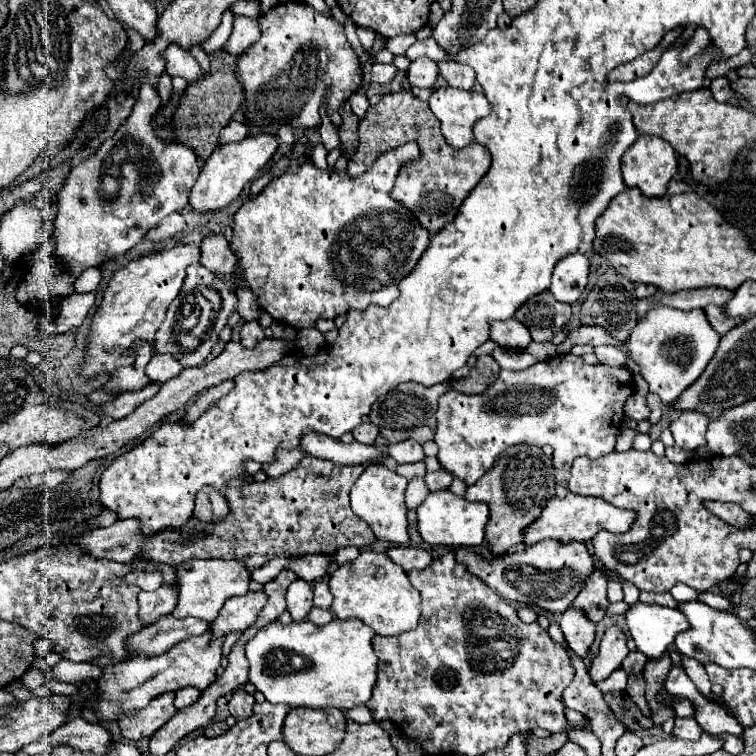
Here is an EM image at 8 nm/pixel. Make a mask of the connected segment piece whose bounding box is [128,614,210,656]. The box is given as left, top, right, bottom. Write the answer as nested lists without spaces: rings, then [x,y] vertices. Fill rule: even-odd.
[[[172,614],[162,616],[158,622],[146,626],[146,630],[138,632],[138,636],[130,636],[128,646],[138,654],[146,654],[146,656],[154,656],[154,654],[162,654],[168,648],[172,648],[174,644],[186,640],[188,636],[196,636],[196,634],[204,634],[210,630],[210,624],[206,624],[206,620],[194,620],[192,616],[186,620],[178,620]]]

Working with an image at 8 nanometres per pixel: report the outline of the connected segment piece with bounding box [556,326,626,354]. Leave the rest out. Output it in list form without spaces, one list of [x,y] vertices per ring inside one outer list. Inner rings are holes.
[[[580,326],[576,330],[570,330],[566,334],[566,340],[562,344],[556,346],[556,352],[562,354],[562,352],[570,352],[574,346],[578,344],[590,344],[590,346],[600,346],[600,344],[614,344],[616,348],[624,350],[626,352],[626,344],[618,344],[616,340],[612,340],[612,336],[602,330],[602,328],[592,328],[592,326]]]

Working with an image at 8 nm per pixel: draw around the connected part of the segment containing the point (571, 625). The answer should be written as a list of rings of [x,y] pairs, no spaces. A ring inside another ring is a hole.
[[[568,608],[560,616],[560,628],[562,628],[564,638],[570,644],[570,648],[580,658],[586,658],[588,650],[594,642],[594,624],[590,624],[590,620],[580,610]]]

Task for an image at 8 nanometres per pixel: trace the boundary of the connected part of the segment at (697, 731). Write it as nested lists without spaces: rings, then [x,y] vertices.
[[[678,718],[674,722],[674,732],[672,732],[676,738],[682,738],[682,740],[698,740],[700,734],[702,734],[702,728],[696,724],[694,718]]]

